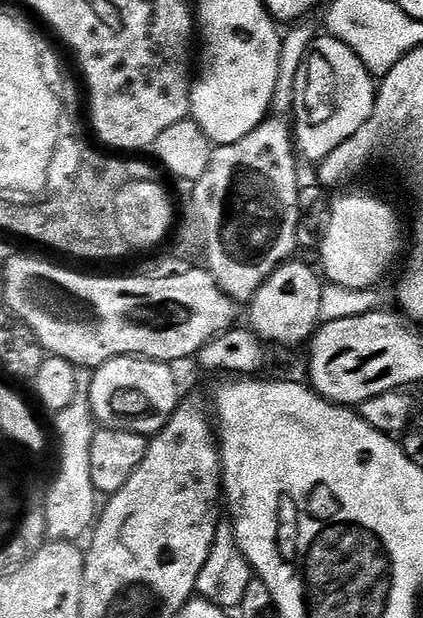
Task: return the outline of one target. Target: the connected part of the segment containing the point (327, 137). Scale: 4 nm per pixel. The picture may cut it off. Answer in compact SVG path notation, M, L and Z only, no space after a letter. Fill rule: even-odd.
M324 33L312 40L308 55L302 61L302 65L296 74L294 85L294 97L292 98L292 111L296 115L294 122L294 146L301 156L304 155L312 162L312 165L319 165L324 158L338 145L345 143L372 115L376 104L377 84L374 77L362 65L362 61L345 43L332 38Z

